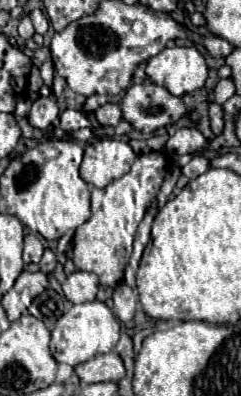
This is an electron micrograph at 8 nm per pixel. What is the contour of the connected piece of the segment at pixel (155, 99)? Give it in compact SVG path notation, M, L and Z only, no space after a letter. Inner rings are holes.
M153 83L131 85L121 101L123 119L133 125L133 129L143 133L153 133L159 127L167 127L175 123L181 115L189 113L185 103L167 93L163 87L155 87Z

